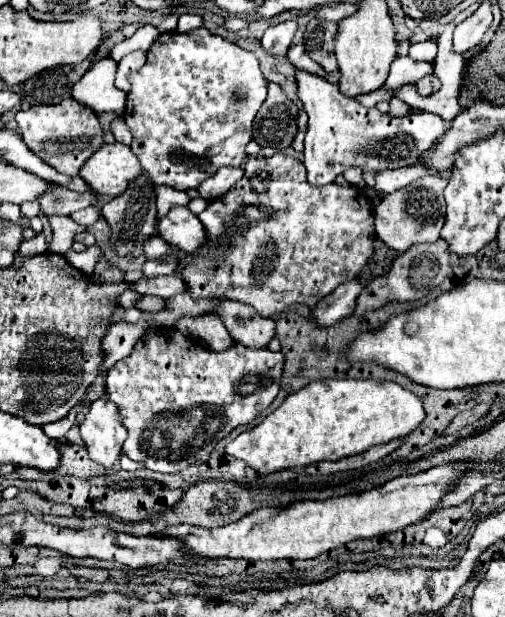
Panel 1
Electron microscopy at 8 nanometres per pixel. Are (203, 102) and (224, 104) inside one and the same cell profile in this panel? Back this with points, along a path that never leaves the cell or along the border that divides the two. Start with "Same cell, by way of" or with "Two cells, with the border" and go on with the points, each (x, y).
Same cell, by way of (221, 107)

